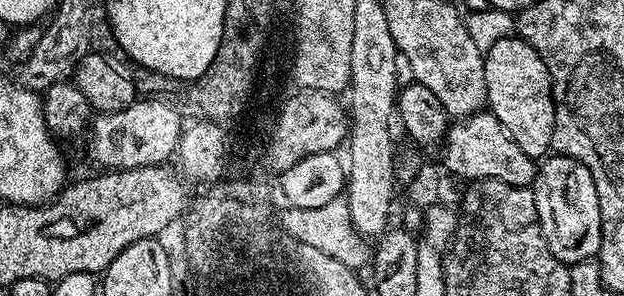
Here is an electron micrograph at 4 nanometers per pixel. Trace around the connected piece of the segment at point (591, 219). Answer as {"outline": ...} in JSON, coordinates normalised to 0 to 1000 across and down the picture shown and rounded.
{"outline":[[[880,524],[862,554],[861,601],[851,635],[857,659],[857,699],[867,777],[883,861],[889,861],[889,875],[896,875],[909,899],[955,872],[963,851],[963,730],[960,726],[960,659],[954,645],[954,605],[947,605],[947,578],[941,578],[934,551],[913,530]]]}

